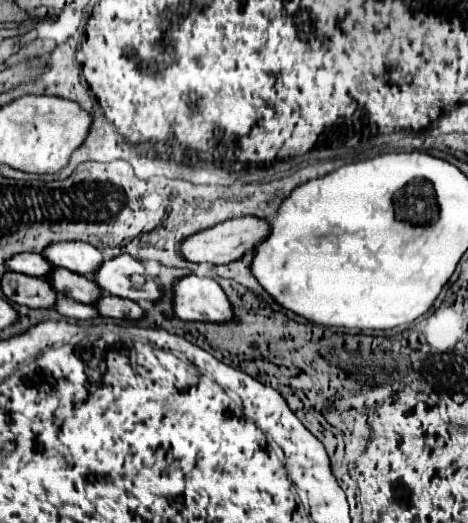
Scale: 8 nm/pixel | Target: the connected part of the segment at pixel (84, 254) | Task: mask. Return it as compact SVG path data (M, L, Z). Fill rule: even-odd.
M81 241L53 243L43 253L53 265L65 267L69 271L75 271L75 273L81 273L87 277L93 277L93 273L97 271L97 265L101 265L101 261L103 261L101 251L97 251L97 249L93 249L93 245L81 243Z

